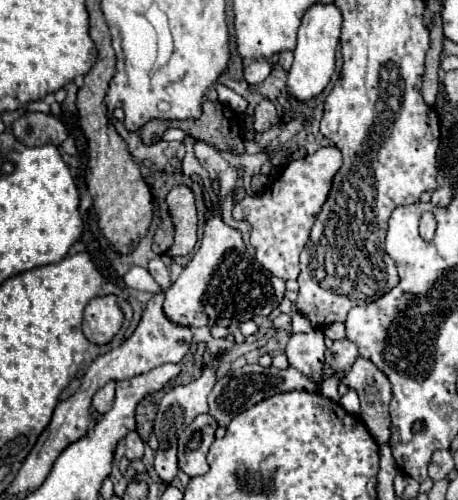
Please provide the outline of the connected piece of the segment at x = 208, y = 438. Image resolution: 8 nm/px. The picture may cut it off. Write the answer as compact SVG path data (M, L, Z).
M198 415L178 437L178 467L190 475L208 473L208 449L214 441L216 421L210 415Z

